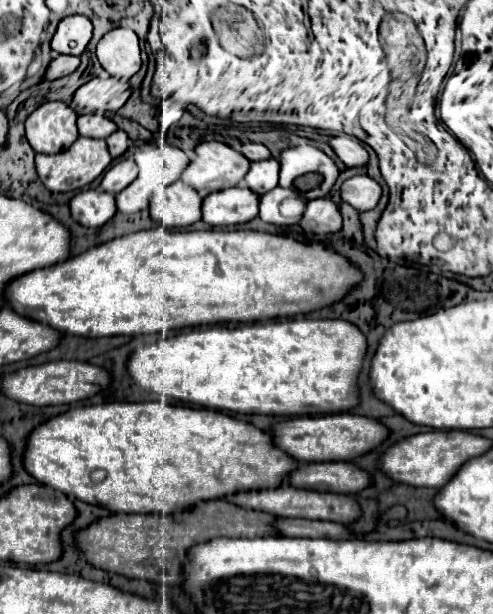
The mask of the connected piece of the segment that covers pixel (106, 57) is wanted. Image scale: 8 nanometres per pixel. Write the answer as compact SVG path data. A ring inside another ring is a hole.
M114 28L102 36L96 48L102 68L120 80L130 80L140 70L140 46L134 30Z

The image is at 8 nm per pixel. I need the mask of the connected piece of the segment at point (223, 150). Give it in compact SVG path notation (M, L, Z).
M200 142L194 148L194 154L196 156L190 160L180 180L192 186L202 198L238 186L248 172L250 160L226 144Z

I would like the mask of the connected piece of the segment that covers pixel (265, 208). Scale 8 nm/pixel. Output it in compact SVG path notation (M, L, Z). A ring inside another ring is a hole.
M274 188L270 190L268 194L260 196L260 218L268 224L276 224L276 226L288 226L288 224L296 224L298 220L296 218L284 218L280 212L278 212L278 206L284 198L290 198L290 196L296 196L296 192L292 190L286 190L286 188Z

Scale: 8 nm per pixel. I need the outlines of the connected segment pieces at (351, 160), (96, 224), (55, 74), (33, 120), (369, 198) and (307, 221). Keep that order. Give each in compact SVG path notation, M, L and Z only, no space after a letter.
M348 134L330 136L328 144L332 146L332 150L336 152L336 156L346 166L364 166L368 162L368 152L362 146L362 142L358 142L356 138L350 138Z
M82 190L70 200L72 218L86 228L100 228L116 214L114 196L108 192Z
M58 56L50 62L48 66L48 72L46 72L46 80L56 80L56 78L62 78L62 76L68 76L72 74L76 68L80 66L80 58L78 56Z
M44 102L26 118L26 138L36 152L58 154L74 144L78 114L64 102Z
M366 174L352 176L352 178L344 180L342 192L340 192L342 202L350 204L358 212L372 210L378 204L380 194L382 194L380 184L376 180L372 180L370 176L366 176Z
M318 198L306 202L302 220L298 224L302 230L312 234L334 234L342 228L342 216L332 200Z

